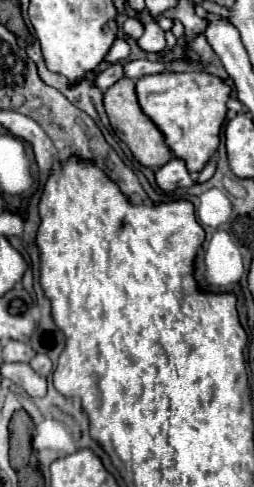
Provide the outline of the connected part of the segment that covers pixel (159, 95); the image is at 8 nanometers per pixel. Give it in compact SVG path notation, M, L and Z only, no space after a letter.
M161 72L161 74L139 78L135 84L135 92L137 92L137 100L139 100L143 114L161 130L171 154L185 162L189 174L201 172L219 146L219 132L221 132L221 126L227 114L227 100L229 100L231 88L221 78L207 74L207 72L187 72L187 74Z

